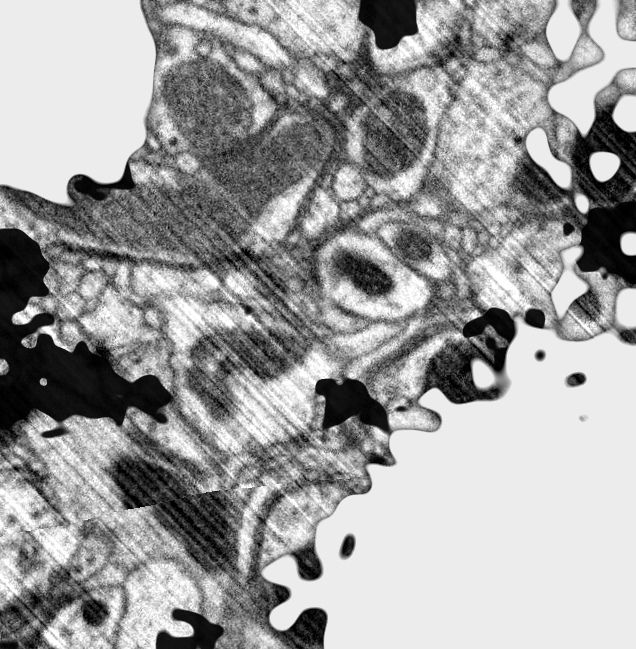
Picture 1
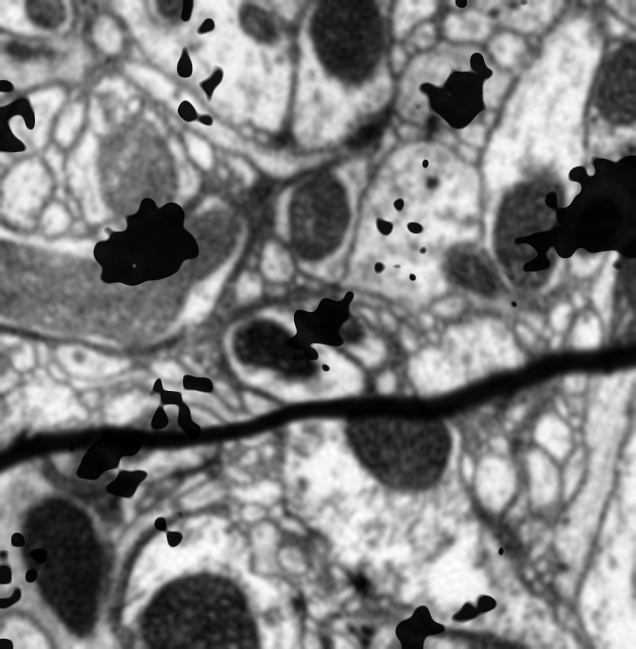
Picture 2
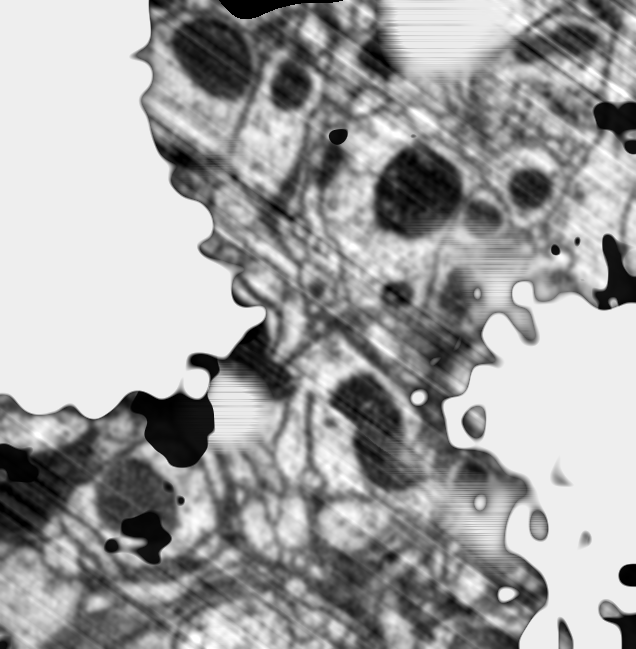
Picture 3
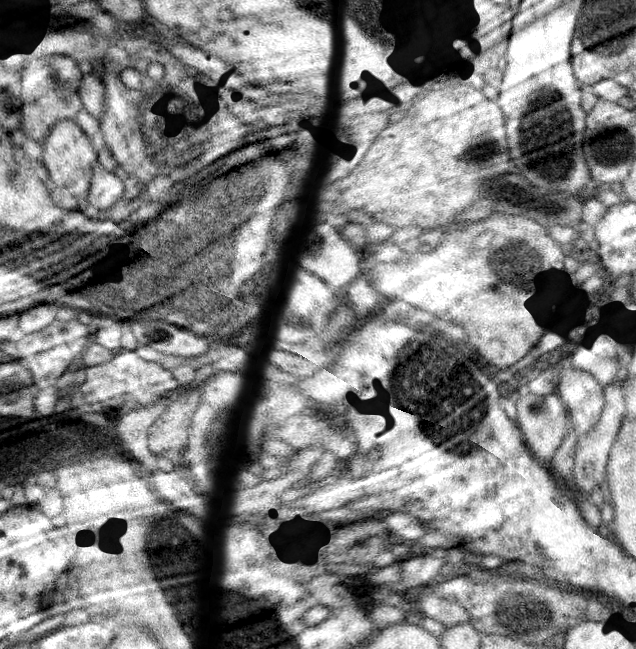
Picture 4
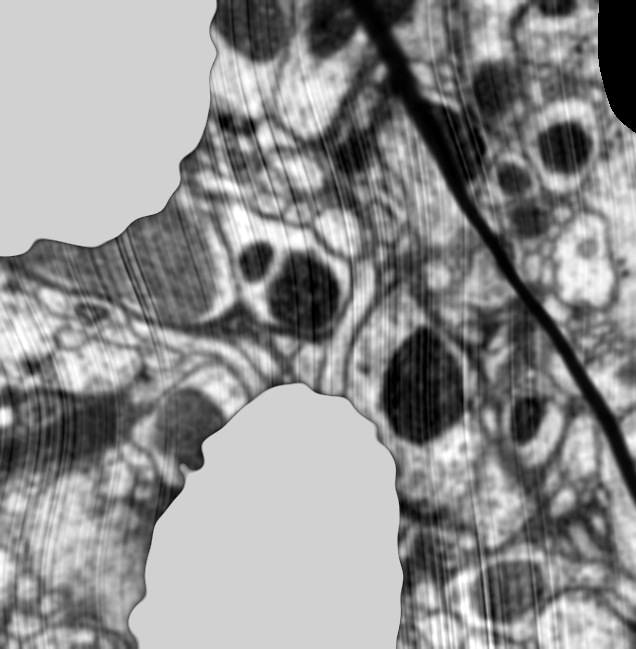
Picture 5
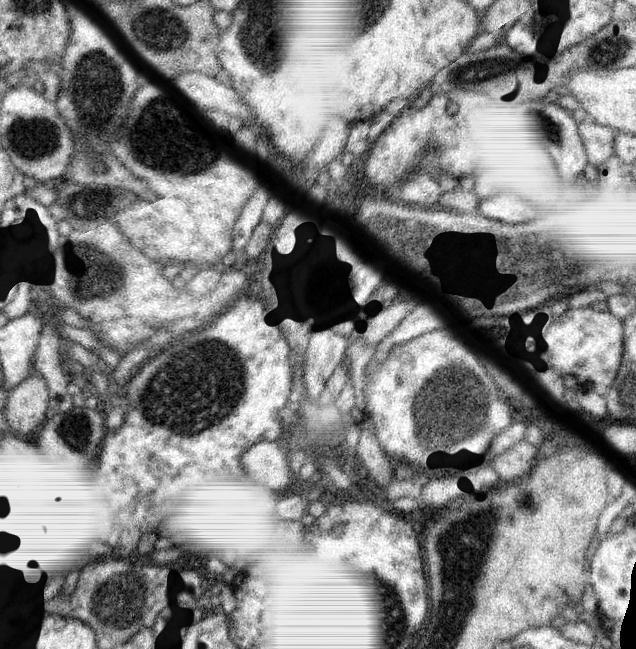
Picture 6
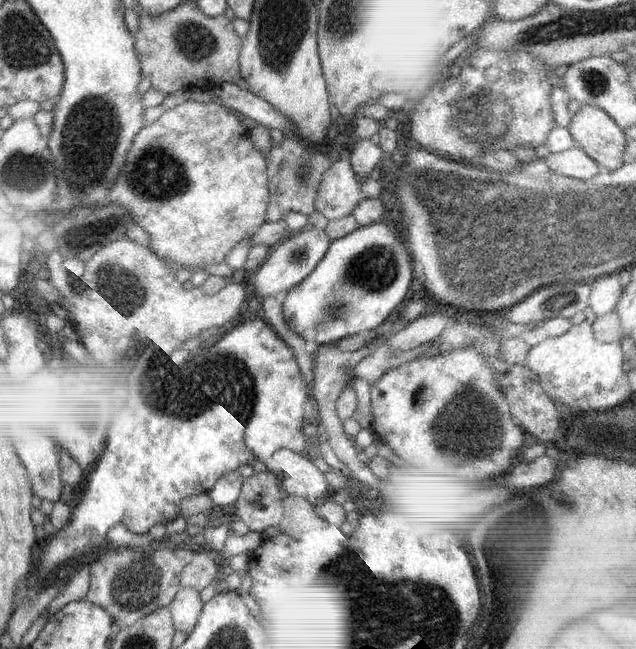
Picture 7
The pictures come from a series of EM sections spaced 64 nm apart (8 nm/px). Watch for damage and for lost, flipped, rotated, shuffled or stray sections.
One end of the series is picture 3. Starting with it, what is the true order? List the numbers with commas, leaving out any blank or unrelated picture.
3, 5, 6, 7, 4, 2, 1

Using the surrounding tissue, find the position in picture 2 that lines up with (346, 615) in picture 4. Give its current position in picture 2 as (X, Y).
(290, 628)

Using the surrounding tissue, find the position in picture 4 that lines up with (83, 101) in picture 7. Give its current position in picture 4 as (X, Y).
(548, 83)

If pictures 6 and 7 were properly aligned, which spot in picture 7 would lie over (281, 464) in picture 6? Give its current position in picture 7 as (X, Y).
(307, 472)

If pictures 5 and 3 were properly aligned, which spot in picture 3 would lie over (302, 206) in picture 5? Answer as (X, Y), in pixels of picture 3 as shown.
(237, 252)

